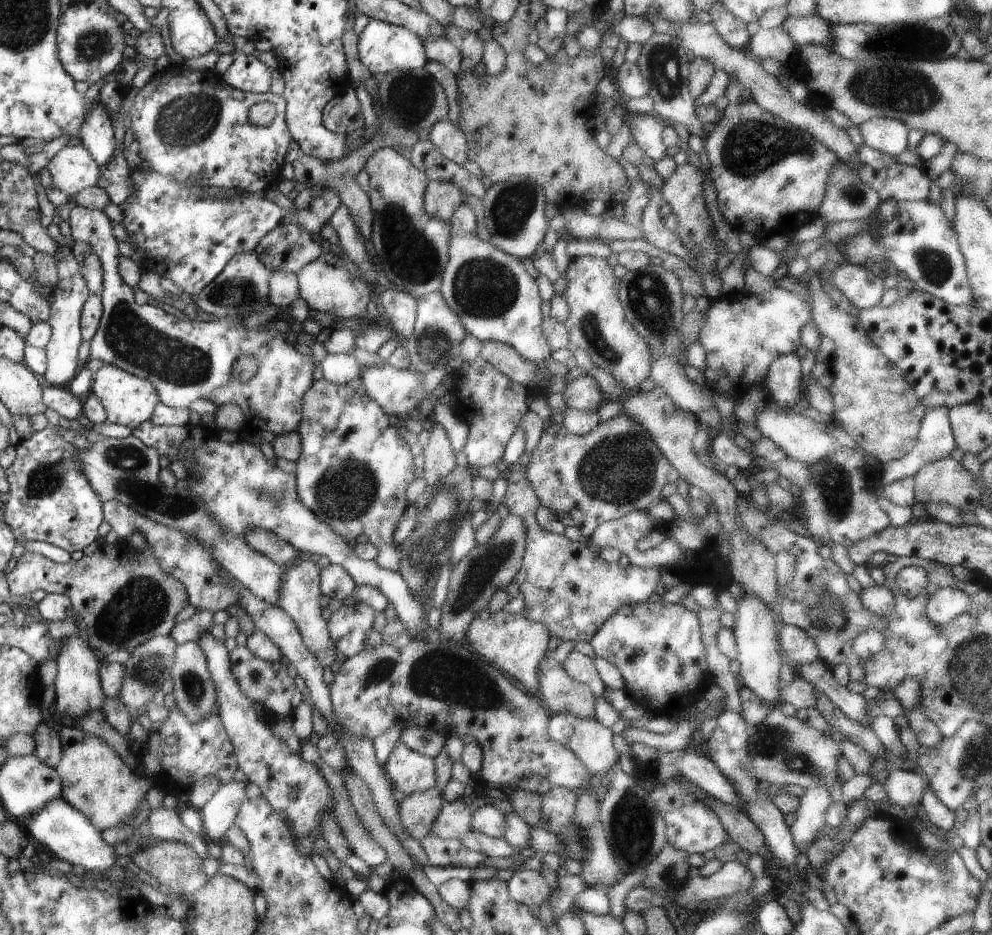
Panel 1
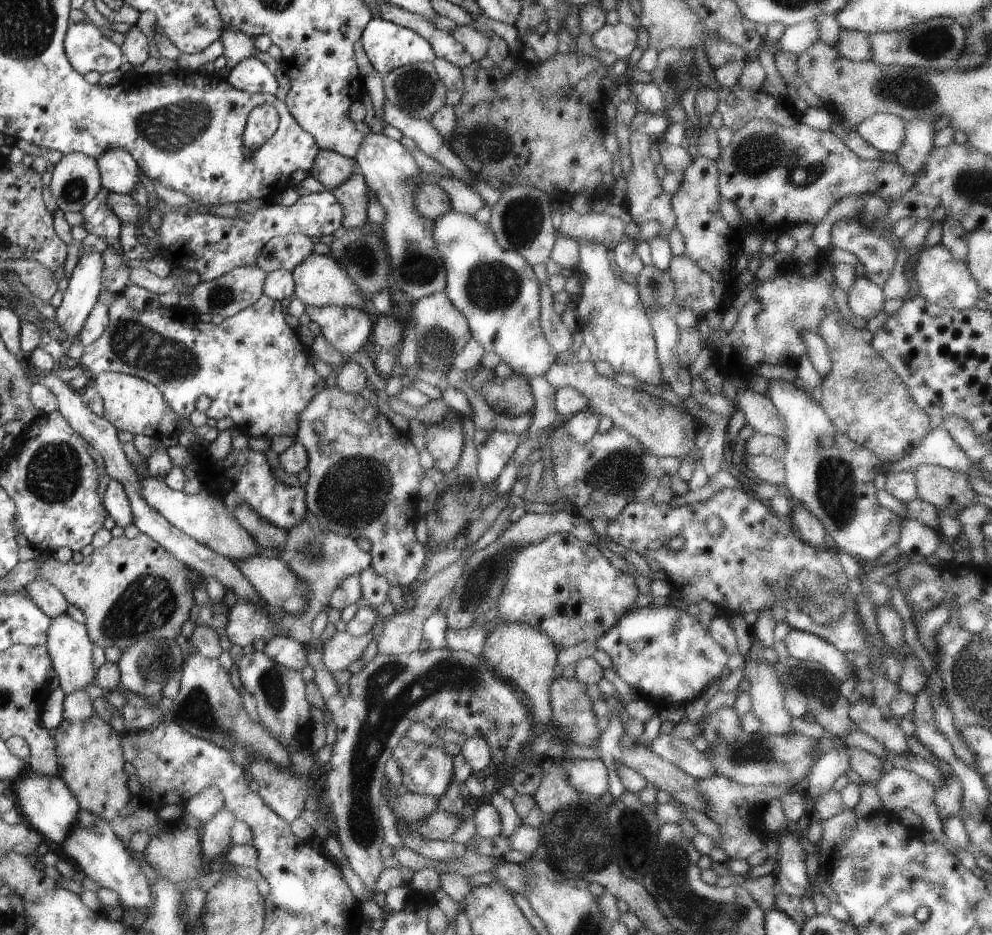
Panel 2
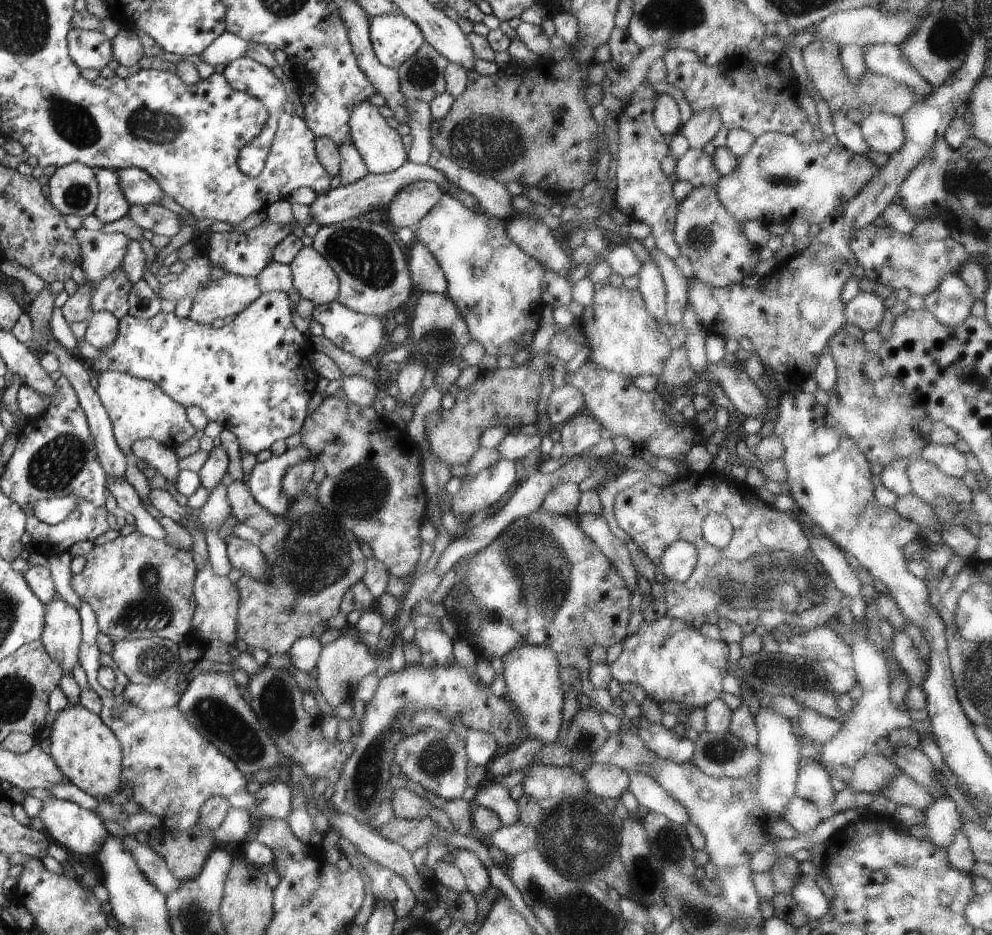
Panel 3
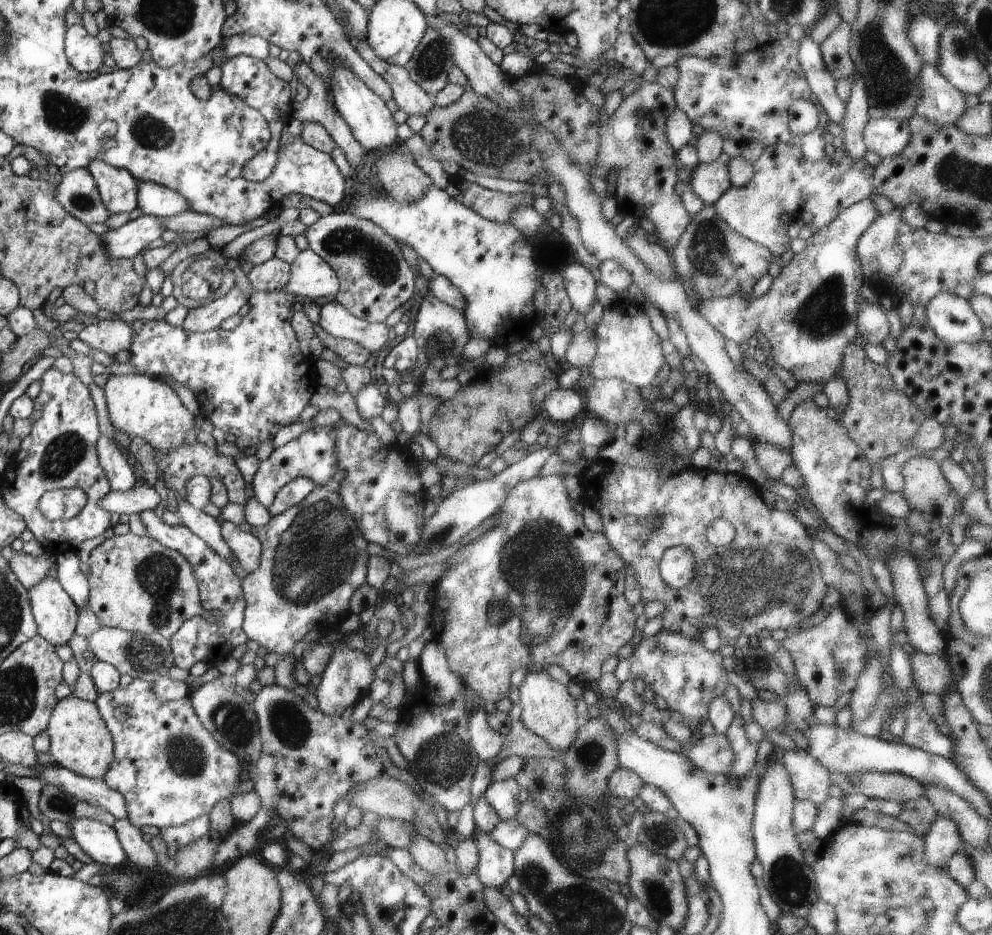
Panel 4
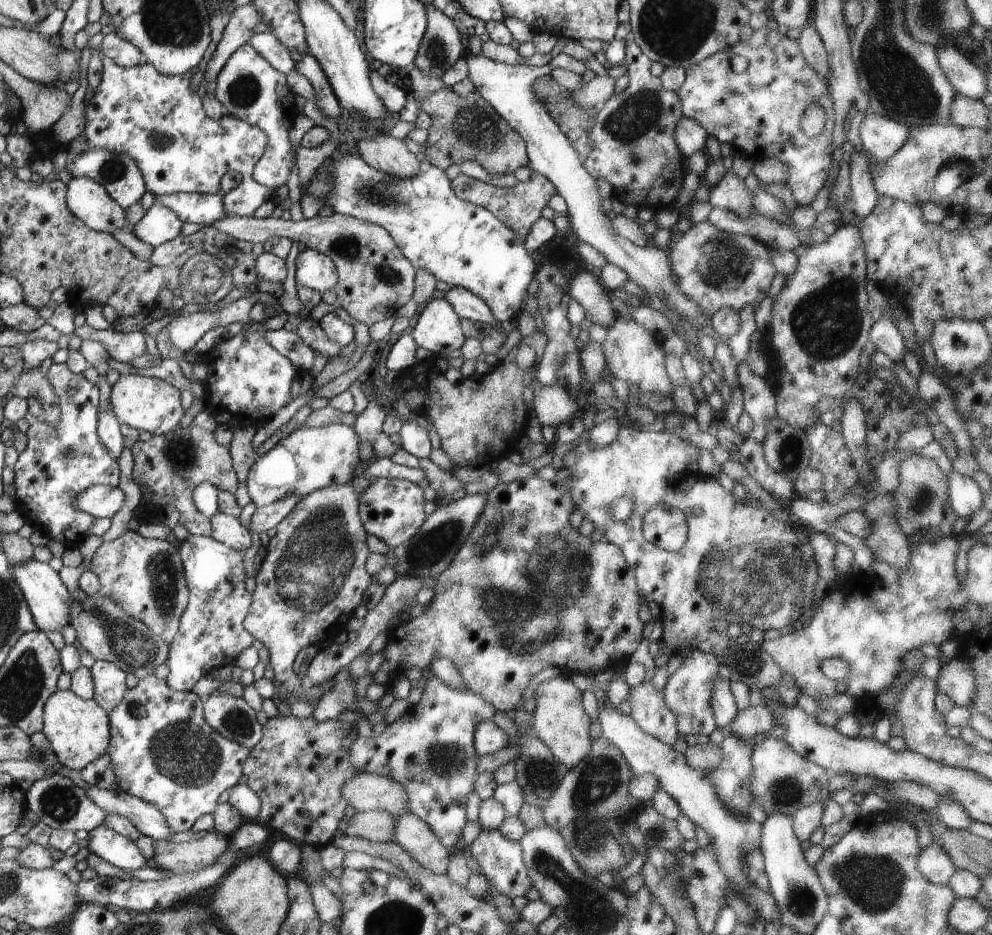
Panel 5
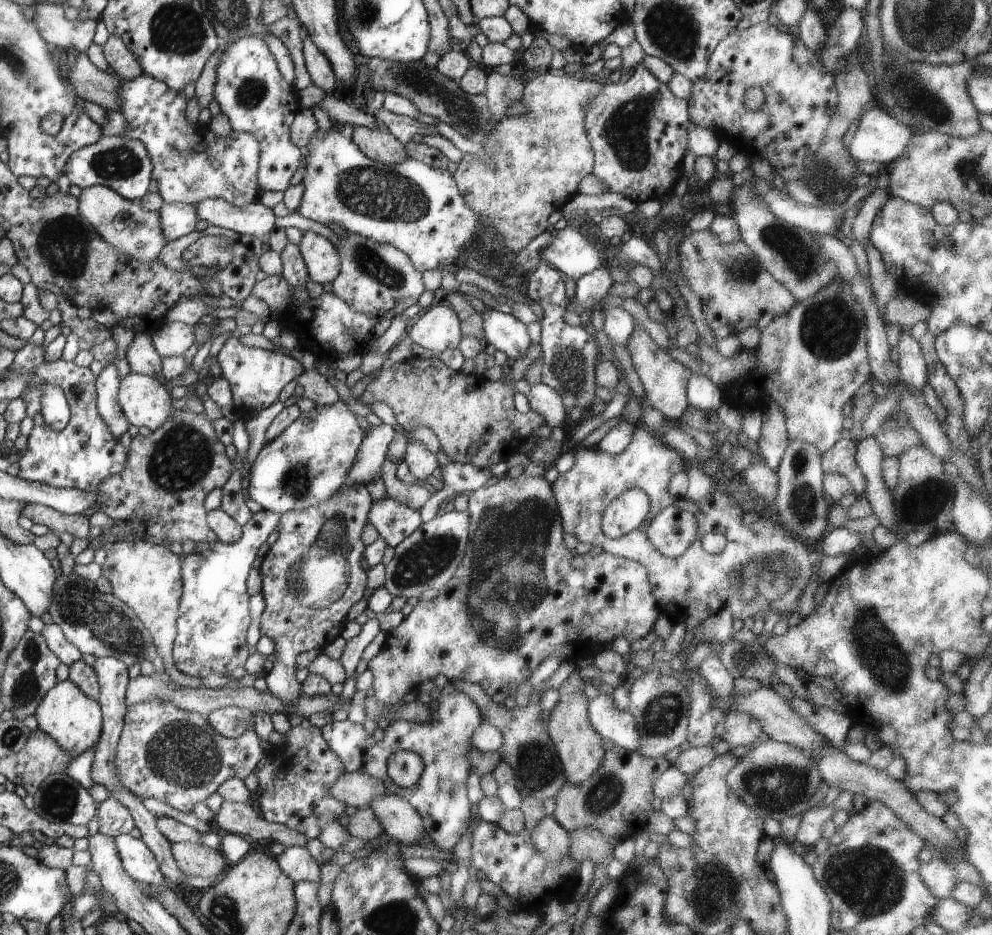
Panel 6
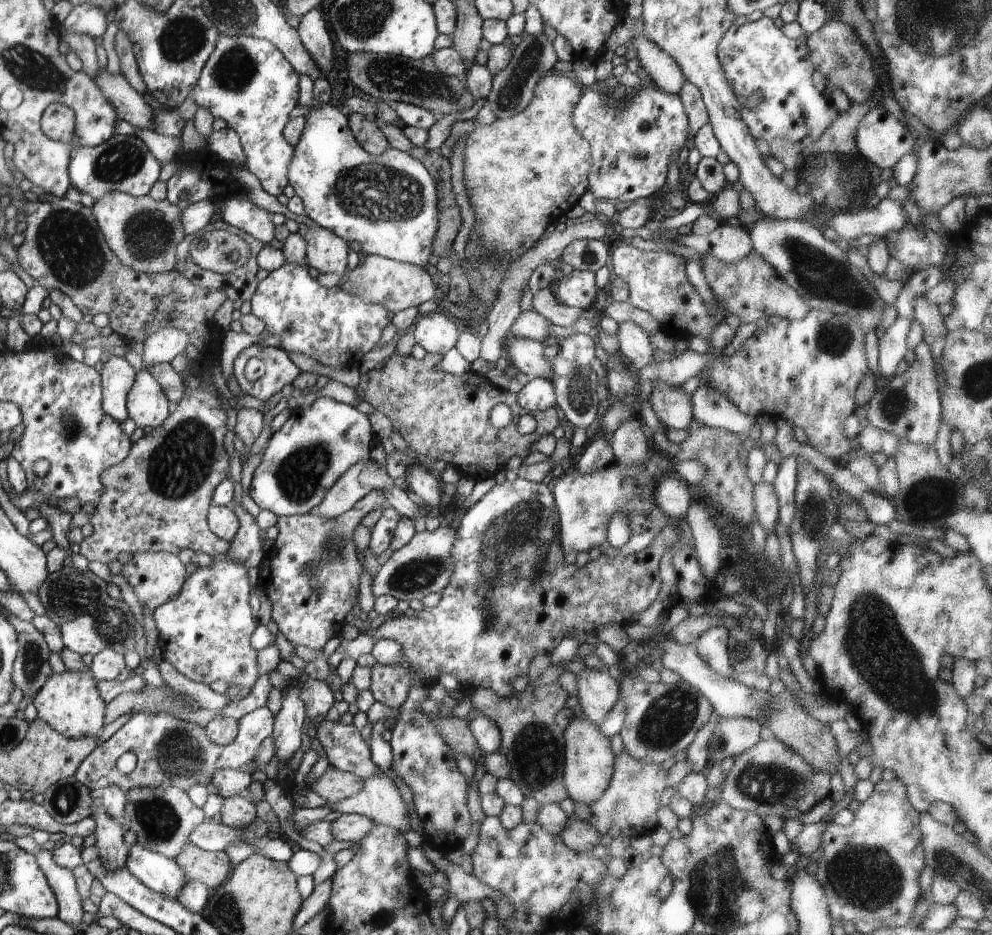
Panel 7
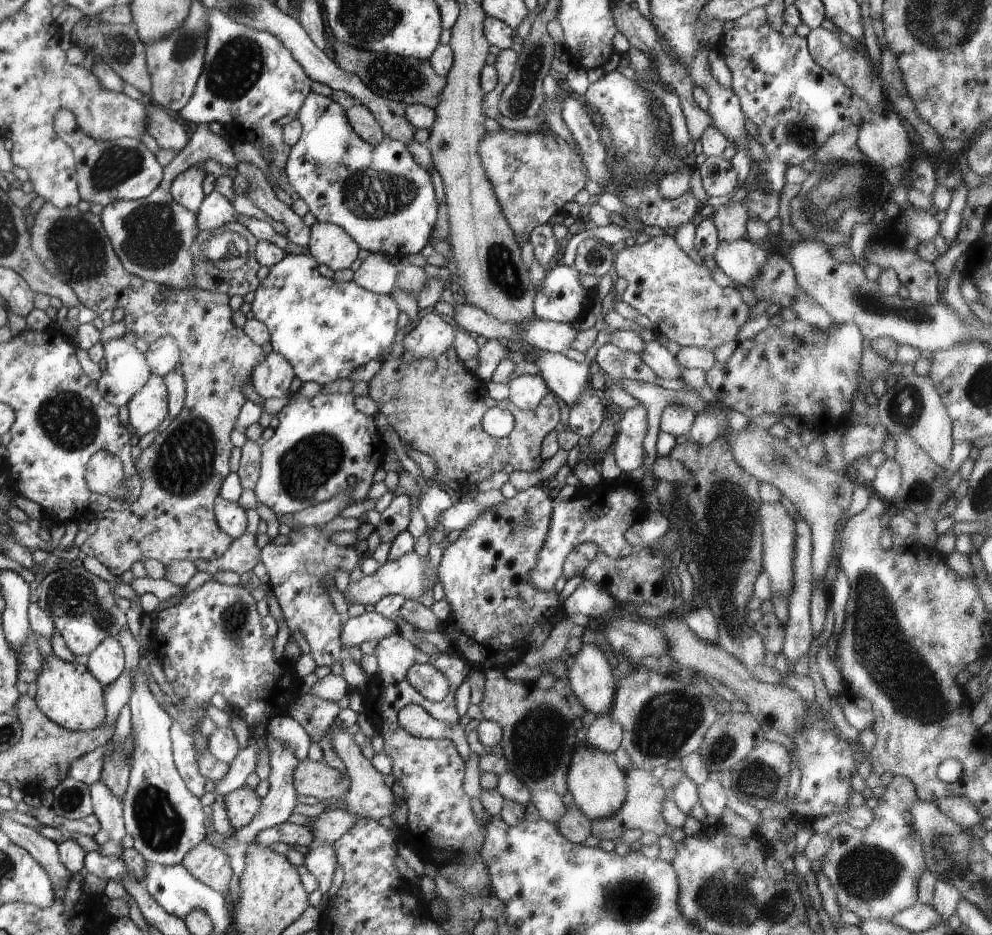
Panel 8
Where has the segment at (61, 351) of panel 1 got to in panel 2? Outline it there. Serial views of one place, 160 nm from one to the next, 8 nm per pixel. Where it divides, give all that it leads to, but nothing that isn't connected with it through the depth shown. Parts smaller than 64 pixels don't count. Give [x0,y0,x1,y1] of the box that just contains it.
[54,242,105,351]

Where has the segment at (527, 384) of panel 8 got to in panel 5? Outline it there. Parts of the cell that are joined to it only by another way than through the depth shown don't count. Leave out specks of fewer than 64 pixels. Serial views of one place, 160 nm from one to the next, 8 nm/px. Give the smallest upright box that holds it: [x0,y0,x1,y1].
[534,385,578,428]

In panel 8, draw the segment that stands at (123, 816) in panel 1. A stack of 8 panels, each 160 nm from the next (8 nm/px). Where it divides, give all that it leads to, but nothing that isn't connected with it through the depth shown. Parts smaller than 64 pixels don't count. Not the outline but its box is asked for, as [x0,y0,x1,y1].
[36,654,106,731]

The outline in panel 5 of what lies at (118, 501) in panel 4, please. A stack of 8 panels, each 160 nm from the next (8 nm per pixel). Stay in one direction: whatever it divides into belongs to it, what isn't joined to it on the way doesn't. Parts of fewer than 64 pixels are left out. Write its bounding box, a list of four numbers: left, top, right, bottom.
[74,485,124,519]

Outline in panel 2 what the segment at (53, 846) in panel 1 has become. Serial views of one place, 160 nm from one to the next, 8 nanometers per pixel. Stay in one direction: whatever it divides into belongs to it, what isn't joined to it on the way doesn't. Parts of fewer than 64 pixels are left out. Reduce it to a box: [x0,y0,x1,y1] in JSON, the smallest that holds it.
[61,810,152,910]

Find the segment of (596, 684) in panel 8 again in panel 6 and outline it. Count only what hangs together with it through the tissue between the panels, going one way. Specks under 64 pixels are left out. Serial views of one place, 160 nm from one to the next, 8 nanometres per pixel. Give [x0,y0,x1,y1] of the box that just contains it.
[589,691,641,752]

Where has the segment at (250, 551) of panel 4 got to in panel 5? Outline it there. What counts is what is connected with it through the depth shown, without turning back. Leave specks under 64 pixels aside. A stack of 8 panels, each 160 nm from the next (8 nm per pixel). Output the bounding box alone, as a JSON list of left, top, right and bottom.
[211,513,252,552]

